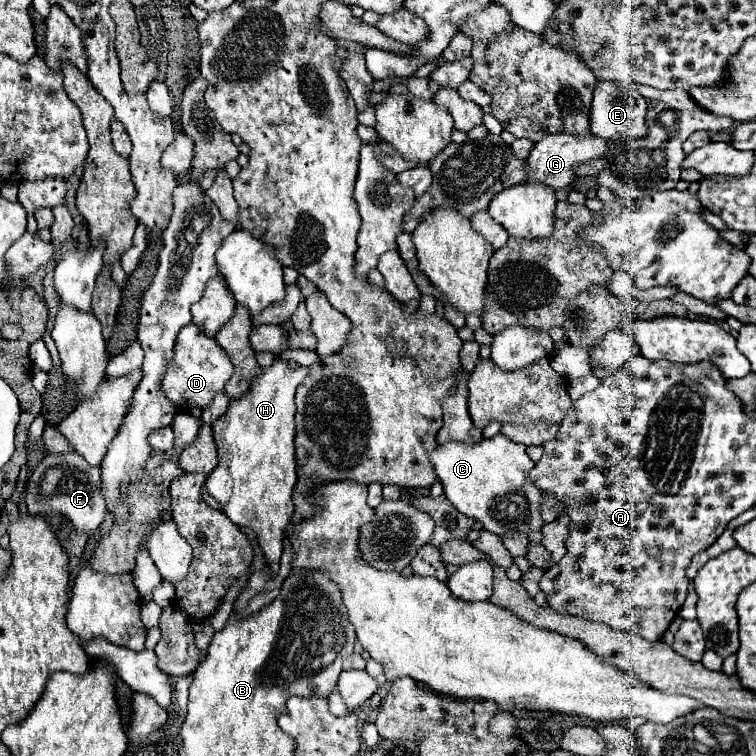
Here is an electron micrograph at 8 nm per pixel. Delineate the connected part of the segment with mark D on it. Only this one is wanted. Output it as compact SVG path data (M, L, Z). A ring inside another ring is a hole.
M186 324L176 338L174 344L174 358L166 370L166 376L162 380L164 396L178 406L180 410L192 410L192 408L206 408L210 400L224 390L226 380L232 376L234 366L224 354L224 350L218 348L214 338L208 338L196 324Z

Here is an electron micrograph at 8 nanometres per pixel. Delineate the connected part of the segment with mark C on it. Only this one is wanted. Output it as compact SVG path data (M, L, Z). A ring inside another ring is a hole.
M498 434L484 438L478 444L442 444L430 454L430 458L450 504L458 512L478 520L484 530L498 536L506 536L508 532L520 532L526 536L530 530L542 530L542 492L530 480L534 462L526 454L524 444L512 442L504 434Z

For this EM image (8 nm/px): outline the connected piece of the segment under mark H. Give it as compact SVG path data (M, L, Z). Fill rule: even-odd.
M274 360L270 368L264 368L262 374L252 380L252 388L242 398L230 400L228 412L212 424L218 446L218 466L206 480L208 494L236 526L256 532L272 574L278 572L284 550L284 530L294 514L294 394L306 374L308 368L290 368L284 360Z

